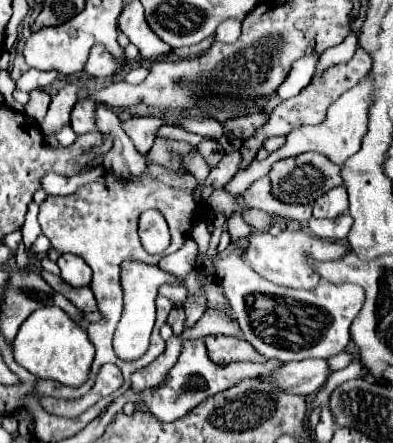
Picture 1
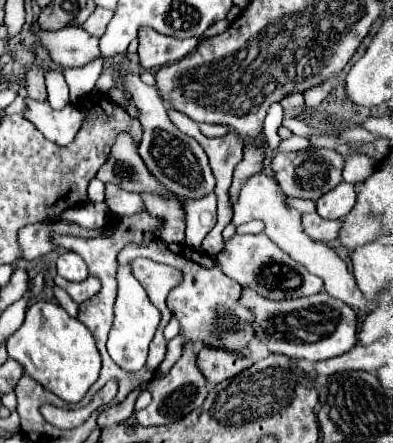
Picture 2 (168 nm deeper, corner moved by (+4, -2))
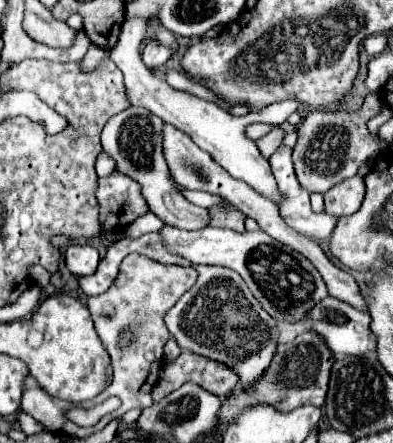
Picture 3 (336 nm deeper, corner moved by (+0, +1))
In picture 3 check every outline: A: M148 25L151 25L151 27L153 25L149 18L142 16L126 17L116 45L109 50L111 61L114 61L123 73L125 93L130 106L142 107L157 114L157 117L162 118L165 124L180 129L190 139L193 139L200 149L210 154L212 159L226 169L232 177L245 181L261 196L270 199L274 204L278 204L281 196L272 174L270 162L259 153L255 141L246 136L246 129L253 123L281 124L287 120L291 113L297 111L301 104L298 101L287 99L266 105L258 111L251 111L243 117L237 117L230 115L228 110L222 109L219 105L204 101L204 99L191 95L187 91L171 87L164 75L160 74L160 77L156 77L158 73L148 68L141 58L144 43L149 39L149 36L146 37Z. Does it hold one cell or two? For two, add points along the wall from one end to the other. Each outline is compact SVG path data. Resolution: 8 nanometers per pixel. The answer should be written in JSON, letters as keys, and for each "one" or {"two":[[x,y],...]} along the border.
{"A":"one"}

